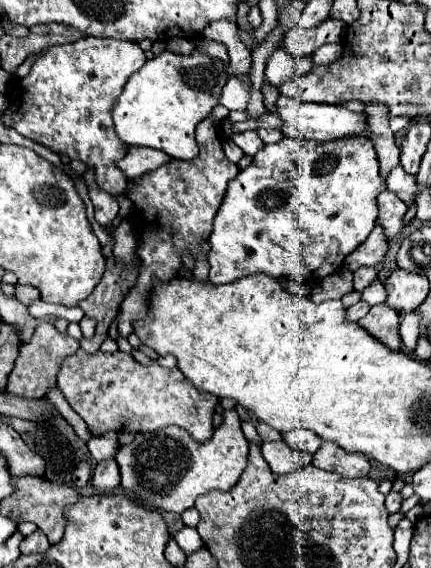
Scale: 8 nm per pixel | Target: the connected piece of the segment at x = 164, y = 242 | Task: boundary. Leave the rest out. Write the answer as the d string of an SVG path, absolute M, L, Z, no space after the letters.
M216 105L212 115L204 119L196 127L196 143L200 147L200 153L196 159L190 161L176 161L162 165L160 169L146 173L136 179L136 185L132 193L128 195L136 209L140 211L143 219L150 223L156 223L156 231L142 231L142 247L140 247L140 259L142 267L150 267L150 271L140 269L138 283L132 287L132 291L126 295L126 299L120 305L118 311L118 333L122 337L128 337L132 333L132 319L138 319L146 311L146 299L152 285L152 279L168 281L176 275L178 267L182 265L182 251L190 249L196 257L200 251L200 241L210 235L212 231L212 219L224 199L228 181L232 181L238 175L238 167L230 163L222 151L222 137L216 133L214 123L228 117L228 109L224 105Z

